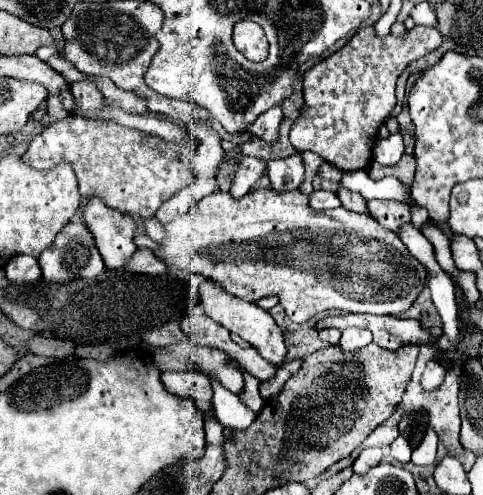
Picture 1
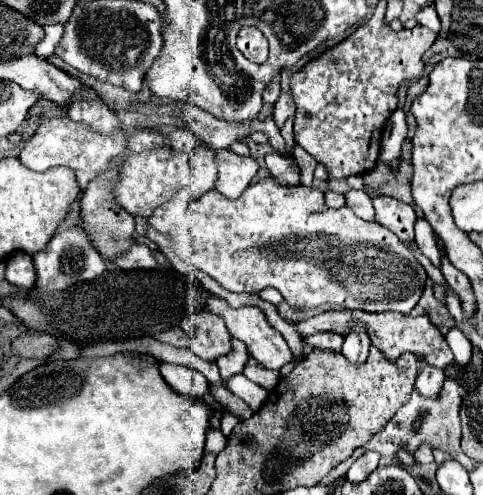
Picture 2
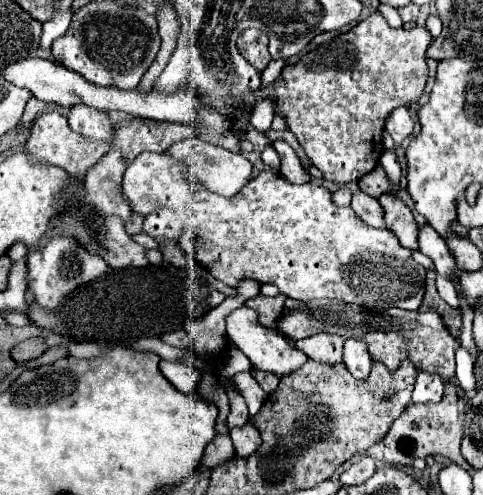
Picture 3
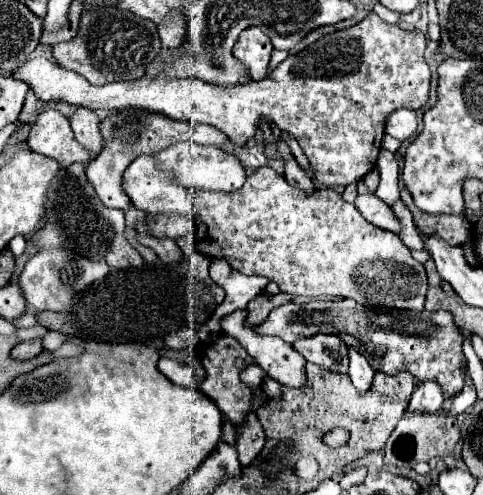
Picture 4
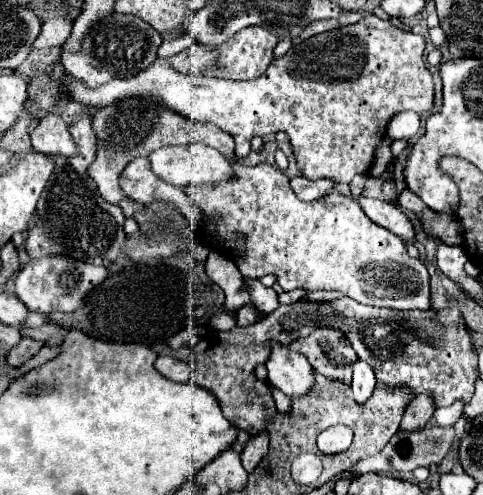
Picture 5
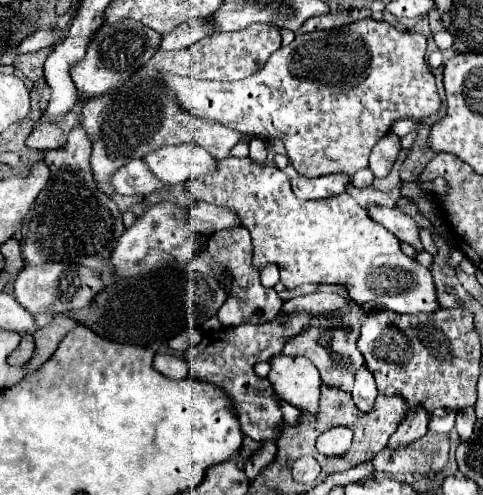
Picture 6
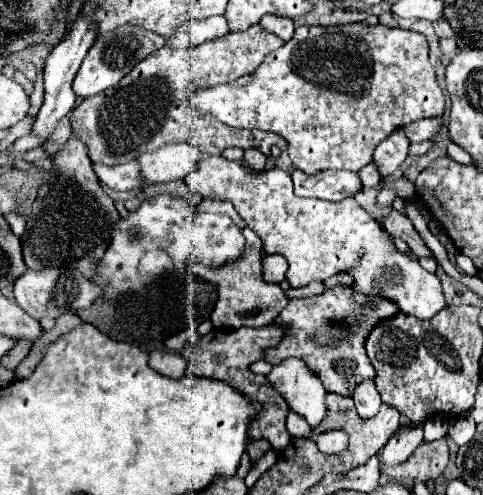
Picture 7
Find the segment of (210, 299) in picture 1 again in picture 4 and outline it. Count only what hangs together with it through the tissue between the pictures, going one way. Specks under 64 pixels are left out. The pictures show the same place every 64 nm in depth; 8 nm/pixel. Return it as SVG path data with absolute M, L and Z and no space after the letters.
M236 310L234 314L228 314L228 316L222 320L222 330L224 330L228 336L236 338L236 340L248 350L250 358L254 360L254 364L260 366L270 378L278 380L280 384L288 384L288 386L300 386L300 384L304 384L304 364L306 364L304 356L300 356L300 354L292 348L292 344L284 342L284 340L278 338L278 336L258 336L256 330L254 330L254 326L248 326L248 324L246 324L246 316L248 316L246 310Z

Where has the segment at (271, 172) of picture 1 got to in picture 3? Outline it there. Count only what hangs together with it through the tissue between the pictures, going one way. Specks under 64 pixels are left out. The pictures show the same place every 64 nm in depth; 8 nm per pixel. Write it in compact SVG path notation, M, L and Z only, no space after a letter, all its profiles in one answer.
M268 146L264 152L262 152L262 160L264 160L264 164L266 166L270 166L270 168L274 168L274 170L278 170L280 172L280 156L272 150L272 146Z

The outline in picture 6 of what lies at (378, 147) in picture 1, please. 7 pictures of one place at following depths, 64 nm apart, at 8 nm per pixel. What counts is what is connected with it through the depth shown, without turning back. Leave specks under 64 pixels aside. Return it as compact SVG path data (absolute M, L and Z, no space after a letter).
M404 118L404 120L396 120L394 124L392 124L392 134L396 134L398 138L402 138L402 136L406 136L406 134L410 134L412 130L416 130L416 126L418 126L418 120L414 120L414 118Z

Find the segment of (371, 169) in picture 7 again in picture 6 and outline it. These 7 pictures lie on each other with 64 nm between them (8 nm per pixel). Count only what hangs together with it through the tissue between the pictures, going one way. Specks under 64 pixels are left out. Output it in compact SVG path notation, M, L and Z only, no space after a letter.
M364 168L364 170L360 170L354 178L352 178L352 186L354 188L366 188L366 186L370 186L372 184L372 172L370 172L370 168Z

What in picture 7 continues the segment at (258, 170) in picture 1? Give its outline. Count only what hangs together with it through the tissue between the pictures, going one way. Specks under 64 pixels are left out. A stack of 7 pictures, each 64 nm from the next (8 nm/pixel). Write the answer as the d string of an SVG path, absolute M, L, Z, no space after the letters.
M168 144L138 158L142 176L148 182L174 182L184 180L188 172L196 170L202 152L190 144Z

